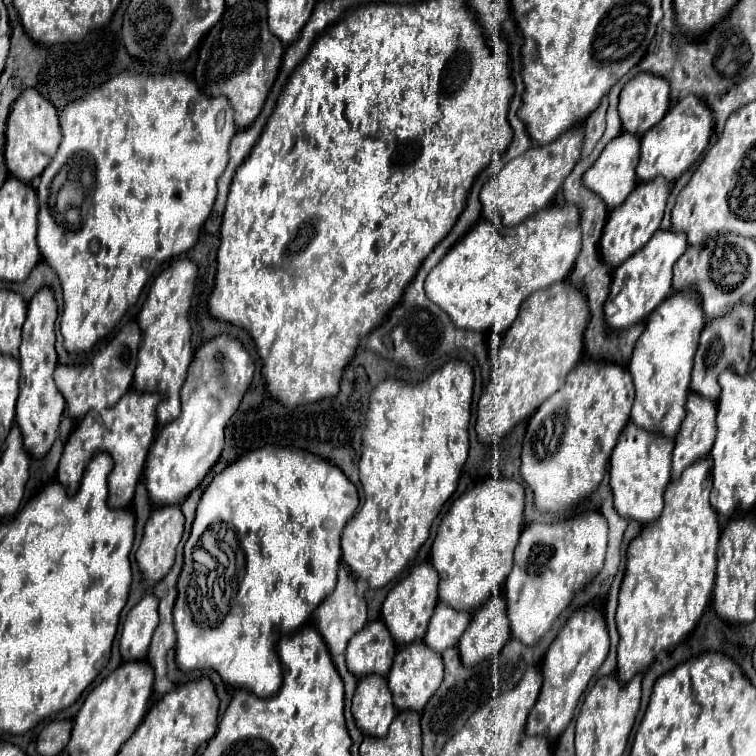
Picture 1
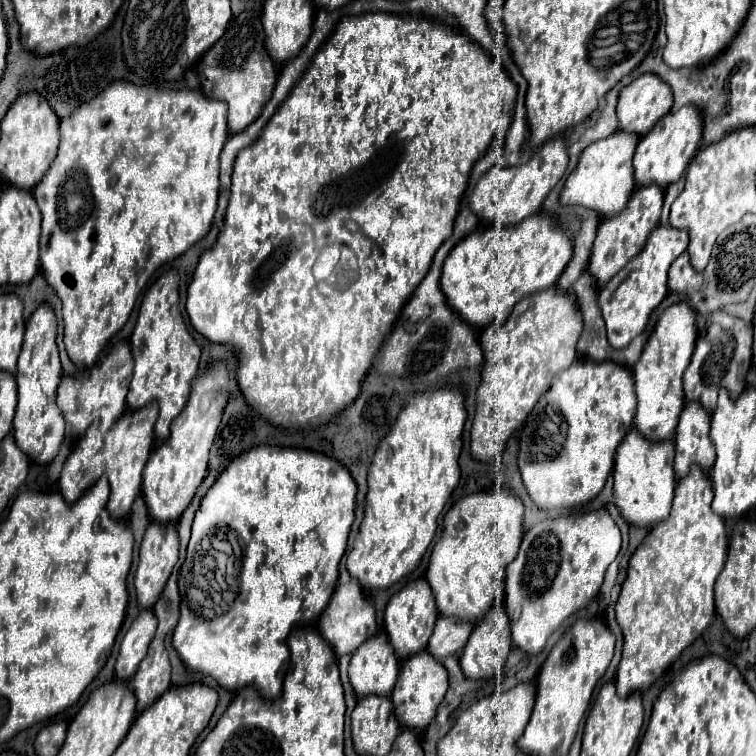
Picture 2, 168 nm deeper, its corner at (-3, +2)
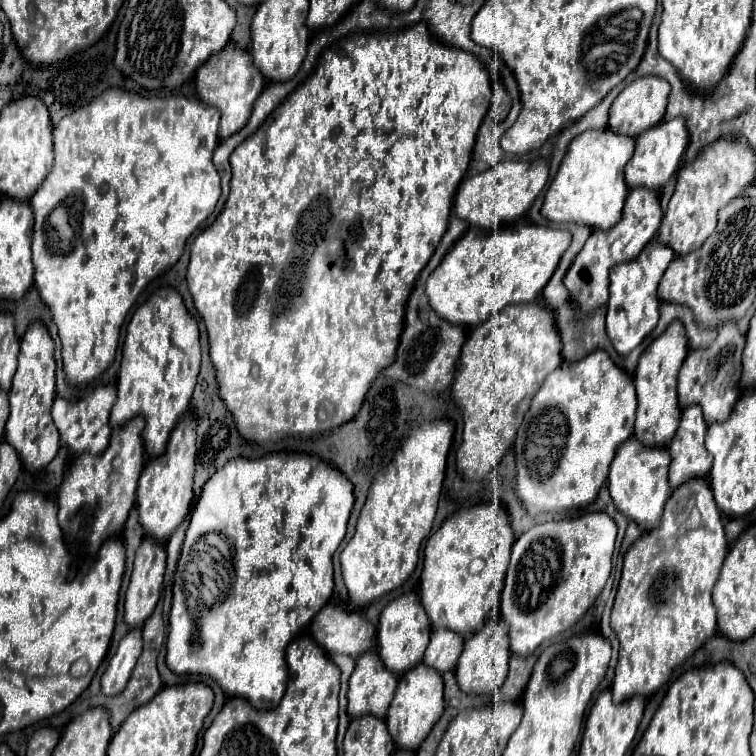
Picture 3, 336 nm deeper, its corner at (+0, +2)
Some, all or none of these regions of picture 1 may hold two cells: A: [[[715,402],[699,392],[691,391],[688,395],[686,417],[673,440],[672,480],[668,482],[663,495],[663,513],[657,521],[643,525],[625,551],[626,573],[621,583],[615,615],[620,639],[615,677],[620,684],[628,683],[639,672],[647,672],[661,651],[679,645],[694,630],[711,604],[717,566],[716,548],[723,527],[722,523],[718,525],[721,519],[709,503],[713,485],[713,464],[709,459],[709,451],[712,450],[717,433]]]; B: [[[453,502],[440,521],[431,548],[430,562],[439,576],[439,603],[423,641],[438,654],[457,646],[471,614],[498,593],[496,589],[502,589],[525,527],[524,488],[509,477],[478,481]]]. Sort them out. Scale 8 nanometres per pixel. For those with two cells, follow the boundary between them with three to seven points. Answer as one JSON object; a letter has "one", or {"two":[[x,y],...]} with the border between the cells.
{"A":{"two":[[708,457],[704,456],[696,459],[677,478],[672,480]]},"B":{"two":[[439,603],[450,604],[460,610],[466,610],[470,614]]}}

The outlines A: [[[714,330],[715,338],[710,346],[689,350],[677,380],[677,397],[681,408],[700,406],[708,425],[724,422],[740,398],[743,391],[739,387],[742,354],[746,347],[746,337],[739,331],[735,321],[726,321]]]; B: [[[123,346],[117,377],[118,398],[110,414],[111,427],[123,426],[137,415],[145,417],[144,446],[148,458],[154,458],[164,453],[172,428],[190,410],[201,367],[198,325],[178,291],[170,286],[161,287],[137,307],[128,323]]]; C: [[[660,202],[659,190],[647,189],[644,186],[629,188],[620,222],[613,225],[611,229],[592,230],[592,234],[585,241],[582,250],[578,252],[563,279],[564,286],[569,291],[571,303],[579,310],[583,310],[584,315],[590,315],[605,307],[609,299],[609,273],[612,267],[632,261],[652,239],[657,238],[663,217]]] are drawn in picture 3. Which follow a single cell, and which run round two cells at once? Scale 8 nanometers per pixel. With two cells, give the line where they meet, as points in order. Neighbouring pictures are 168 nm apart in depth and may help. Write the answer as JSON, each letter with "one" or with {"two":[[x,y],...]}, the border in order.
{"A":"one","B":"one","C":"one"}

